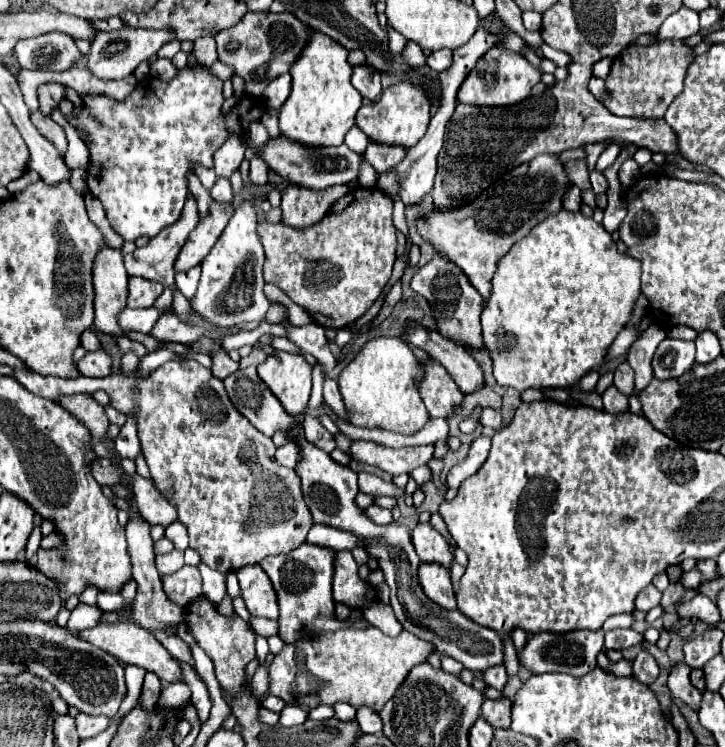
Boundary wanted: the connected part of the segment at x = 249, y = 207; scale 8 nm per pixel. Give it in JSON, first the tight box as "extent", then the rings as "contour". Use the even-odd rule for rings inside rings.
{"extent":[189,200,269,330],"contour":[[[247,200],[241,202],[231,220],[227,222],[227,228],[207,254],[207,258],[201,264],[201,280],[197,286],[197,292],[193,298],[189,298],[191,312],[201,316],[213,326],[231,328],[245,322],[263,324],[265,330],[269,324],[265,322],[265,314],[269,308],[269,300],[263,294],[263,246],[259,242],[259,236],[255,232],[257,228],[257,214],[255,214],[255,202]]]}

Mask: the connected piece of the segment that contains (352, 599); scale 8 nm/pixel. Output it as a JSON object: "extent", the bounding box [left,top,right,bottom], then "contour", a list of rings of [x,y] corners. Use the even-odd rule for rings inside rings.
{"extent":[333,550,377,608],"contour":[[[341,550],[335,554],[335,576],[333,576],[333,598],[351,608],[365,608],[377,600],[377,592],[359,578],[357,562],[351,550]]]}

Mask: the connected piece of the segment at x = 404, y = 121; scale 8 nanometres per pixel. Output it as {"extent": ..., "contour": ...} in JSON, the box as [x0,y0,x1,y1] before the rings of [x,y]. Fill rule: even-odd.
{"extent":[357,82,431,148],"contour":[[[399,82],[399,84],[389,86],[383,92],[383,96],[377,102],[373,102],[371,106],[359,108],[357,126],[369,136],[371,142],[411,148],[427,132],[429,118],[431,118],[431,102],[429,102],[427,90],[421,86],[415,86],[415,84],[409,84],[409,82]]]}

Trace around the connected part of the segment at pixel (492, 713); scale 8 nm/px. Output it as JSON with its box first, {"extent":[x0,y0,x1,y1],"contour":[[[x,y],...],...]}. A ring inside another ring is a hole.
{"extent":[481,698,511,728],"contour":[[[507,698],[485,700],[481,708],[481,716],[493,728],[509,728],[511,726],[511,702]]]}

